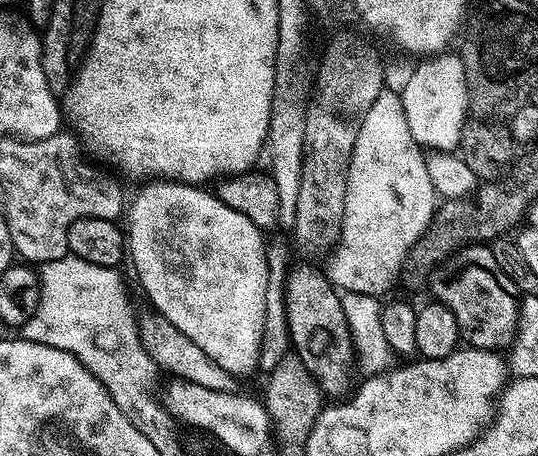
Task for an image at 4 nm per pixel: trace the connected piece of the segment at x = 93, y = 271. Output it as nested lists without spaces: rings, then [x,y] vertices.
[[[70,255],[38,266],[39,302],[33,319],[29,319],[29,323],[21,327],[22,340],[52,345],[75,357],[79,353],[87,353],[91,345],[135,345],[136,334],[132,330],[136,328],[137,319],[133,313],[131,315],[127,291],[119,272],[118,268],[97,267],[97,263],[85,263],[85,259]]]

